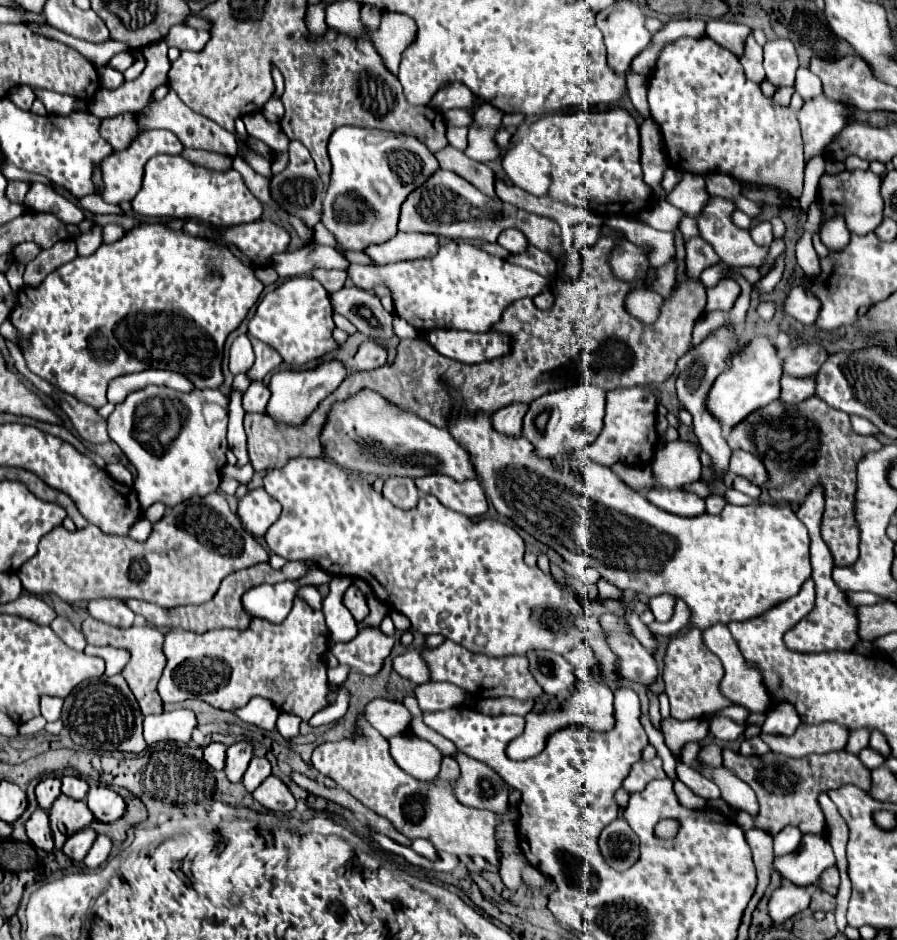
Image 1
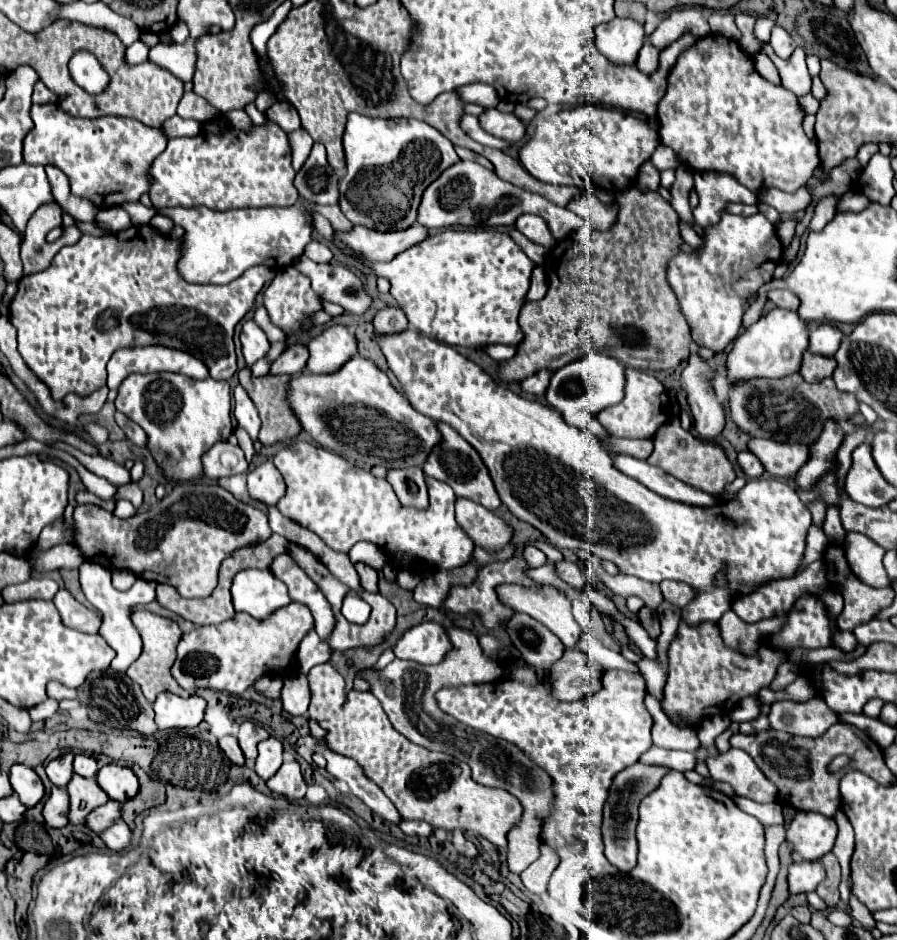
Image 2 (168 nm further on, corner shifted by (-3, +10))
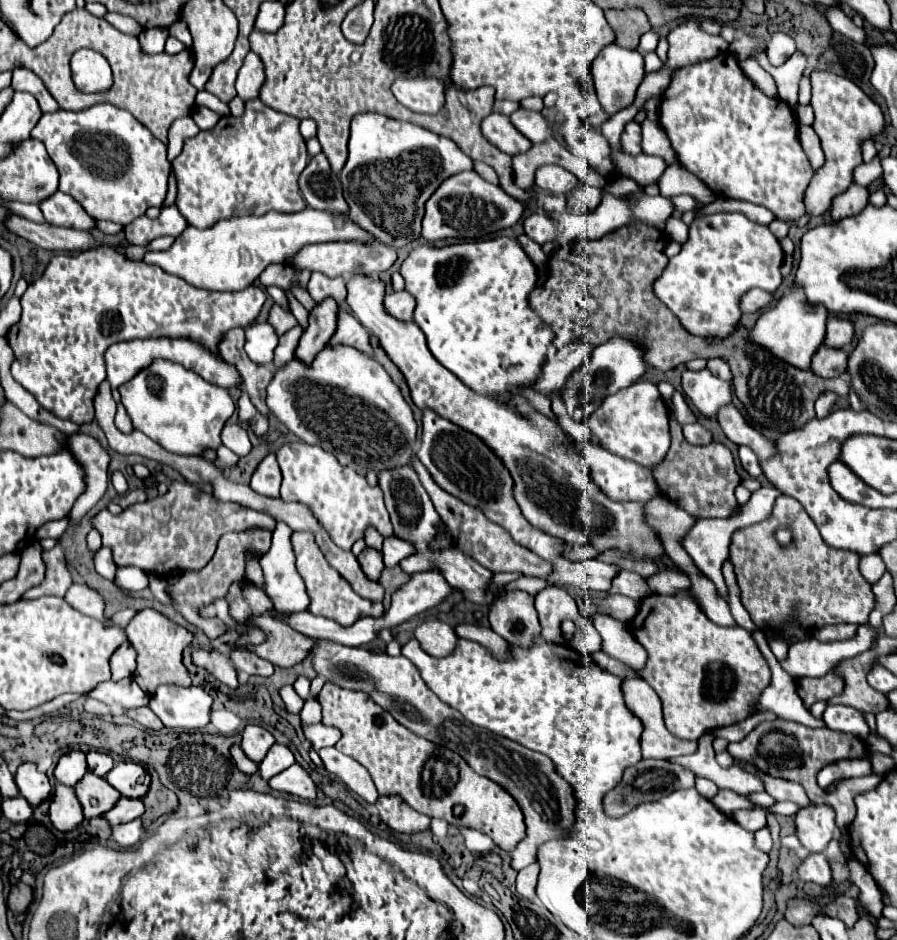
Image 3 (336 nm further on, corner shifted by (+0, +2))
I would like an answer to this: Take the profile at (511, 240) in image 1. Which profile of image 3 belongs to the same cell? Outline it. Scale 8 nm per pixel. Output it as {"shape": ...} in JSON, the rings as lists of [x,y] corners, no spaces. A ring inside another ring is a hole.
{"shape":[[[535,212],[525,218],[525,234],[539,244],[551,242],[557,238],[557,222],[545,212],[543,214]]]}

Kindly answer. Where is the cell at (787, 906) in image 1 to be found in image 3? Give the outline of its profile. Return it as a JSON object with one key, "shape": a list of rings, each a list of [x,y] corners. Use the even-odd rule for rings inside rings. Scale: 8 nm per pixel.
{"shape":[[[823,852],[809,854],[805,858],[805,862],[797,868],[797,874],[799,874],[799,880],[815,882],[819,886],[827,886],[833,882],[833,872],[831,872],[831,866]]]}

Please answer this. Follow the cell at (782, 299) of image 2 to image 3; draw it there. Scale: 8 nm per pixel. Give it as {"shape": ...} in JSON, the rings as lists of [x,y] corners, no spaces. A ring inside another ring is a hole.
{"shape":[[[749,290],[741,296],[741,302],[739,302],[739,308],[741,312],[757,312],[757,310],[763,310],[765,306],[769,306],[773,300],[773,296],[765,290]]]}

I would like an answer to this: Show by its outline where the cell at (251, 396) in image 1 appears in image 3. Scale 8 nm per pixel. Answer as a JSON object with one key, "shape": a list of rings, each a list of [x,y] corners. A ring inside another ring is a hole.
{"shape":[[[325,298],[325,302],[317,304],[309,312],[309,326],[299,340],[295,358],[301,358],[303,362],[311,362],[317,350],[321,350],[331,340],[337,328],[337,310],[339,304],[333,298]]]}

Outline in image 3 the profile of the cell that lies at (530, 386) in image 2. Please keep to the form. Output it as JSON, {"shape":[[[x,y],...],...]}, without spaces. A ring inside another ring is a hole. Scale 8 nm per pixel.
{"shape":[[[579,340],[579,342],[571,342],[567,344],[563,350],[559,350],[559,354],[555,356],[557,360],[549,362],[543,366],[543,374],[541,378],[535,382],[535,390],[537,392],[555,392],[559,388],[563,388],[569,380],[569,376],[583,366],[583,362],[587,362],[587,358],[593,352],[593,344]]]}

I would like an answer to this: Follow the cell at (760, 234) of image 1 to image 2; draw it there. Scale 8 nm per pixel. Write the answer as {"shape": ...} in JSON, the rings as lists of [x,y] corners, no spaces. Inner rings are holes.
{"shape":[[[724,214],[722,220],[716,226],[706,228],[704,234],[704,248],[698,250],[698,254],[678,254],[672,258],[668,264],[668,284],[678,296],[680,308],[686,314],[690,328],[692,328],[692,340],[698,346],[708,346],[714,352],[722,352],[736,336],[740,330],[744,306],[750,296],[756,294],[756,290],[772,280],[774,268],[780,262],[782,254],[782,244],[778,240],[778,234],[774,230],[774,224],[764,216],[764,214],[754,214],[754,216],[734,216],[734,214]]]}

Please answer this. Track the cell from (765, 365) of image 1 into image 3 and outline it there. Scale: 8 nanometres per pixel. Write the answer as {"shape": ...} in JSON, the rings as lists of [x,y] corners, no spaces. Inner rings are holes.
{"shape":[[[791,284],[785,290],[785,294],[777,300],[777,304],[759,316],[751,332],[751,340],[753,344],[765,346],[769,352],[777,354],[781,360],[793,366],[801,366],[801,370],[807,370],[811,366],[811,358],[817,346],[821,346],[821,342],[825,340],[827,316],[829,312],[823,304],[811,304],[805,298],[803,288],[797,284]]]}

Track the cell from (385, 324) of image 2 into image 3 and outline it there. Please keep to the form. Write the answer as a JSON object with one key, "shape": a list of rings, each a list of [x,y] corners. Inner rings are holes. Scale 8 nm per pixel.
{"shape":[[[401,290],[401,292],[393,292],[385,298],[385,308],[395,316],[395,318],[401,318],[401,320],[413,320],[413,310],[415,310],[415,298],[407,292],[407,290]]]}

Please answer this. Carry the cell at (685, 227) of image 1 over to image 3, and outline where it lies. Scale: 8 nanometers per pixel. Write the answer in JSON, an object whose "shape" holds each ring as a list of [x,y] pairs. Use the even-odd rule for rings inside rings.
{"shape":[[[681,164],[667,166],[667,172],[659,178],[659,188],[663,196],[677,196],[677,194],[693,196],[699,208],[711,204],[717,198],[713,190],[709,190],[695,174],[687,172]]]}

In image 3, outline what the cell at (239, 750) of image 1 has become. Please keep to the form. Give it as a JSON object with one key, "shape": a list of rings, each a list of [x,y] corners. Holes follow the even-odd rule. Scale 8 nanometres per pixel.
{"shape":[[[247,724],[241,732],[243,740],[241,740],[241,748],[243,752],[253,760],[253,762],[261,762],[267,754],[267,750],[275,744],[275,738],[269,730],[265,730],[263,726],[257,724]]]}

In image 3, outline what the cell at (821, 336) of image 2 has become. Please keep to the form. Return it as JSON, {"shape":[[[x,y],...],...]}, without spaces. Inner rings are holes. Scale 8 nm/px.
{"shape":[[[831,316],[827,322],[827,336],[825,336],[825,344],[833,346],[833,348],[845,348],[851,344],[855,334],[855,326],[851,320],[845,318],[837,318]]]}

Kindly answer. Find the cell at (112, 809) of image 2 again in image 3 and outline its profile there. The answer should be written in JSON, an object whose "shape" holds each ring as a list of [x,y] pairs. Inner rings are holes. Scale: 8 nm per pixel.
{"shape":[[[121,798],[117,806],[113,806],[109,814],[105,814],[105,818],[109,820],[111,826],[117,826],[121,822],[131,822],[133,818],[139,818],[143,812],[145,812],[145,806],[141,798]]]}

